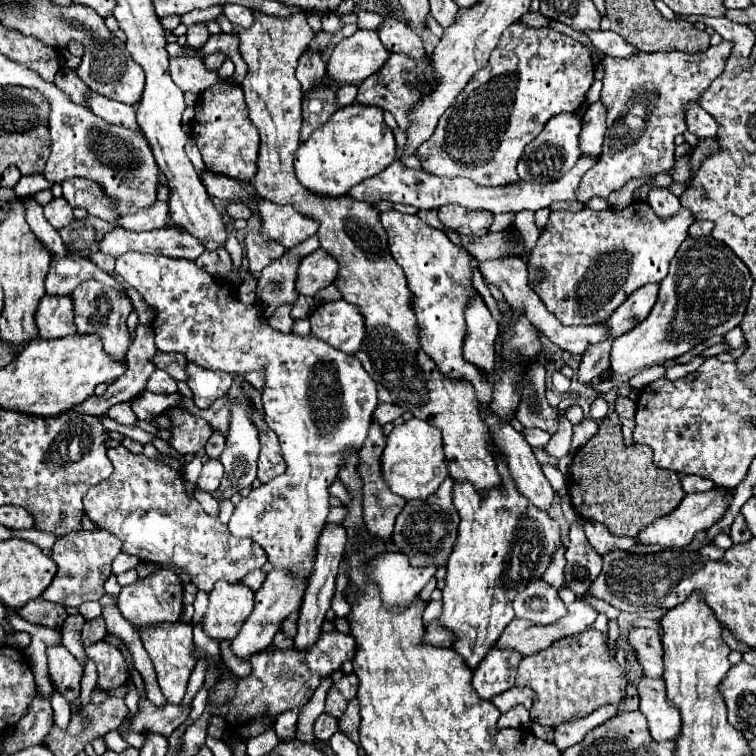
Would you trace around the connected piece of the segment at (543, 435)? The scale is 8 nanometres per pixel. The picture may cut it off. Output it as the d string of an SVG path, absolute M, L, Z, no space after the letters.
M524 429L522 435L524 435L524 439L526 439L532 447L544 447L544 445L550 441L550 437L552 437L552 435L548 435L546 431L542 431L542 429Z

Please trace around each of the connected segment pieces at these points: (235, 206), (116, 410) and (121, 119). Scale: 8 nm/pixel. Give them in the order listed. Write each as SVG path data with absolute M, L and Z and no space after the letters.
M230 203L226 207L226 215L230 219L250 219L252 211L250 211L250 207L246 203Z
M129 402L112 406L108 410L107 416L123 425L135 425L138 422L138 418L132 411Z
M94 91L86 93L86 103L104 121L114 123L114 125L126 125L130 129L138 129L138 123L136 123L136 117L134 117L136 111L134 111L132 105L124 105L120 101L102 97L100 93L94 93Z

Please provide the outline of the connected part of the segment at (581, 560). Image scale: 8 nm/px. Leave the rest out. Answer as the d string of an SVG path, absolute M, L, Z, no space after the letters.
M578 519L576 523L570 525L570 547L566 549L566 587L572 589L576 597L582 597L588 593L590 585L594 583L600 571L602 571L602 557L592 549L588 539L584 537L582 519Z

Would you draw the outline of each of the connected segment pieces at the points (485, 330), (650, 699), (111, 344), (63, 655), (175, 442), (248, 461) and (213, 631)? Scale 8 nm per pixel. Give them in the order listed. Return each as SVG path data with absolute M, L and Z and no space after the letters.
M478 295L466 305L466 325L468 337L464 341L464 359L492 375L496 367L494 339L498 335L498 325Z
M642 677L638 683L640 713L648 721L648 731L654 741L674 741L680 733L682 721L676 707L666 701L664 681Z
M86 281L72 291L72 301L74 301L74 315L76 315L78 333L80 335L98 335L102 339L106 355L114 357L114 361L124 363L128 347L130 347L130 331L126 325L126 317L134 309L130 299L104 283Z
M64 645L48 647L48 671L56 691L62 693L70 703L74 703L80 695L82 667Z
M170 409L168 415L174 425L170 445L178 453L198 453L200 449L204 449L206 441L212 435L212 429L204 419L192 417L190 413L186 413L182 409L174 409L174 411Z
M238 375L238 379L234 379L232 389L228 391L228 397L232 397L232 415L230 415L230 433L228 433L228 439L226 439L226 449L220 455L220 463L224 465L224 477L222 477L222 483L218 487L218 493L222 495L222 499L230 499L242 487L252 485L252 481L256 479L256 459L258 459L258 453L260 453L258 431L252 425L250 409L246 409L248 395L244 393L240 381L244 381L244 375Z
M218 581L210 591L210 603L200 623L208 637L232 641L252 609L254 593L246 585Z

